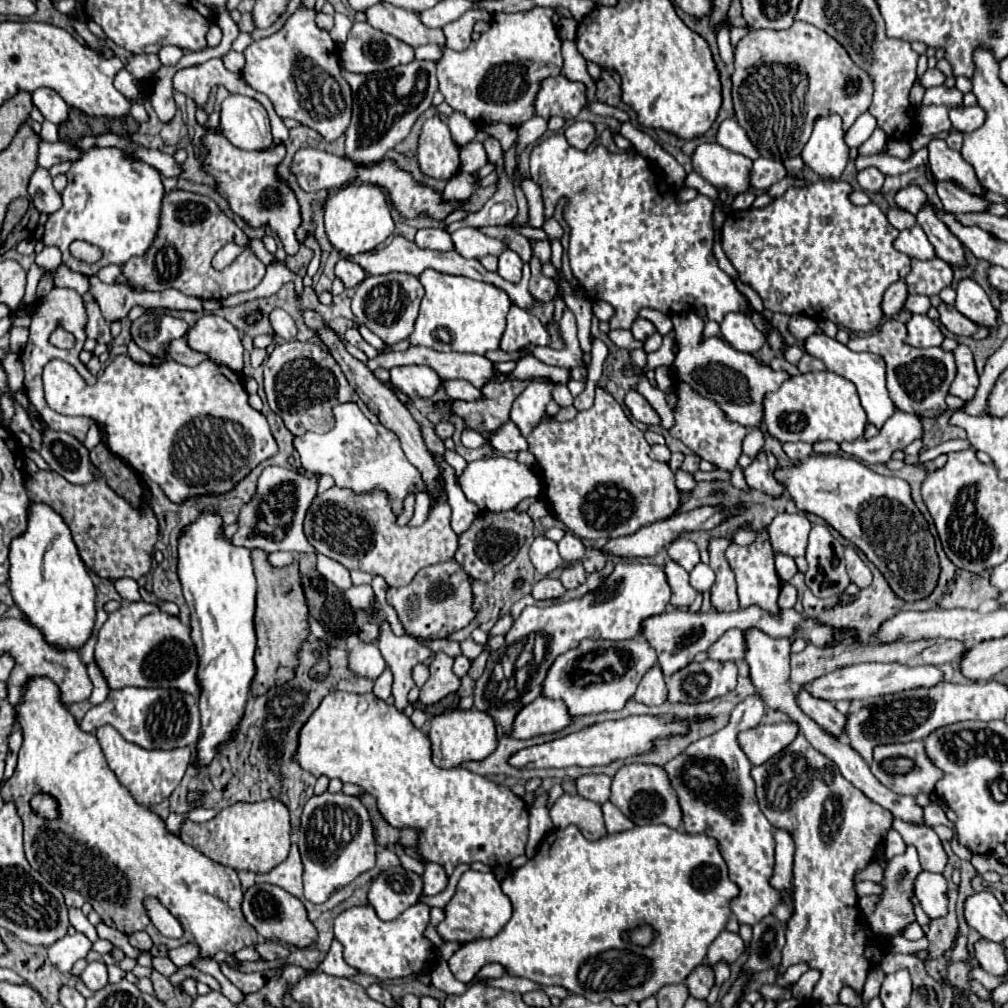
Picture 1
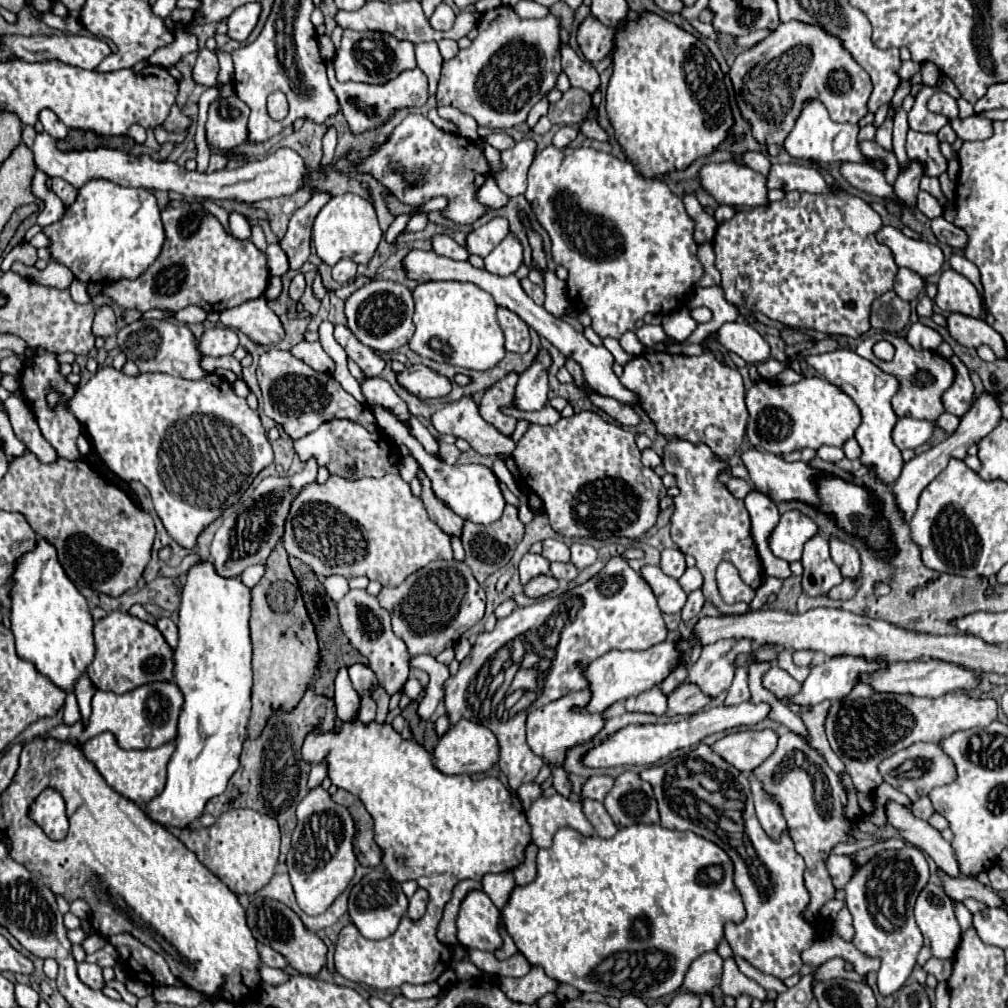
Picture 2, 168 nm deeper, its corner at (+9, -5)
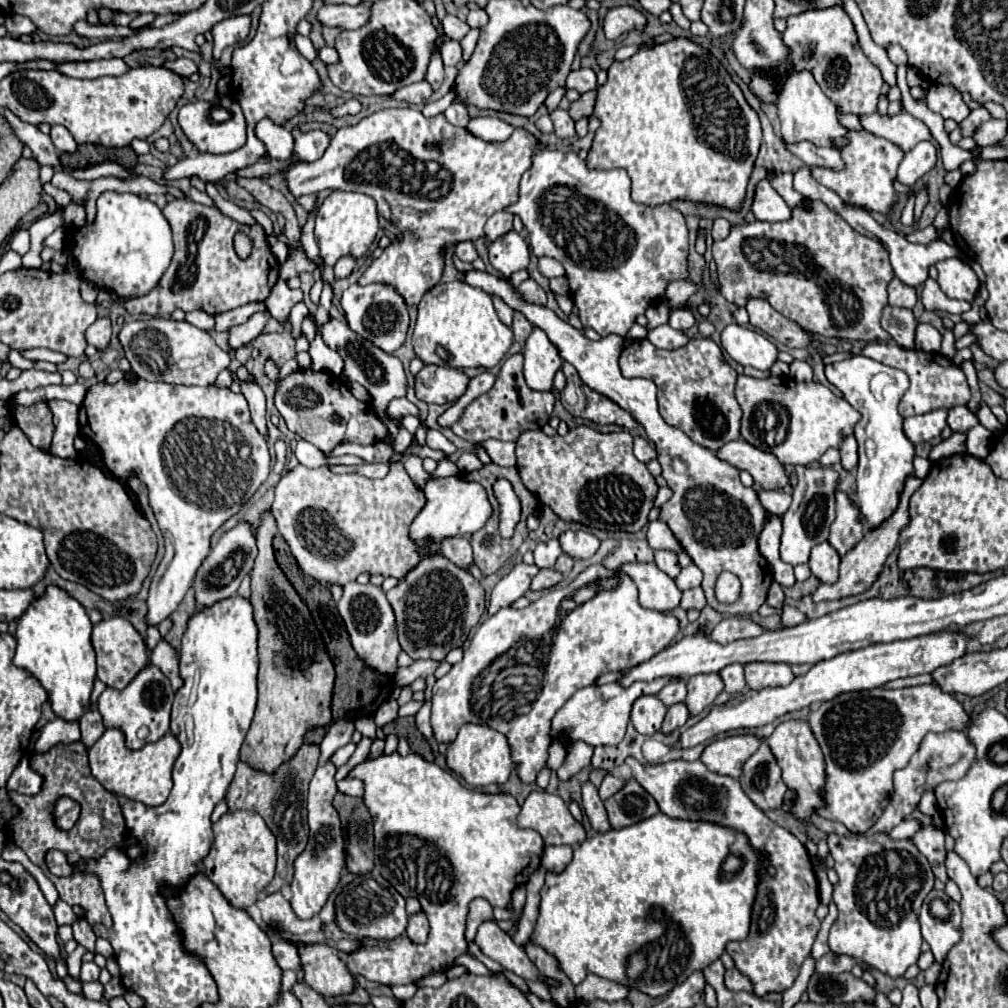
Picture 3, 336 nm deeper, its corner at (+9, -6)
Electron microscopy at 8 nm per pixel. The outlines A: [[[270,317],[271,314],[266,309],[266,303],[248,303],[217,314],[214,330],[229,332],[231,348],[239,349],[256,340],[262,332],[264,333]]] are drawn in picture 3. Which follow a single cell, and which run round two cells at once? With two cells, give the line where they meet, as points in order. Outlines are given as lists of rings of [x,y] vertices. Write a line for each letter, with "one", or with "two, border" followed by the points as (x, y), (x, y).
A: two, border (265, 309), (256, 311), (245, 321), (228, 331)

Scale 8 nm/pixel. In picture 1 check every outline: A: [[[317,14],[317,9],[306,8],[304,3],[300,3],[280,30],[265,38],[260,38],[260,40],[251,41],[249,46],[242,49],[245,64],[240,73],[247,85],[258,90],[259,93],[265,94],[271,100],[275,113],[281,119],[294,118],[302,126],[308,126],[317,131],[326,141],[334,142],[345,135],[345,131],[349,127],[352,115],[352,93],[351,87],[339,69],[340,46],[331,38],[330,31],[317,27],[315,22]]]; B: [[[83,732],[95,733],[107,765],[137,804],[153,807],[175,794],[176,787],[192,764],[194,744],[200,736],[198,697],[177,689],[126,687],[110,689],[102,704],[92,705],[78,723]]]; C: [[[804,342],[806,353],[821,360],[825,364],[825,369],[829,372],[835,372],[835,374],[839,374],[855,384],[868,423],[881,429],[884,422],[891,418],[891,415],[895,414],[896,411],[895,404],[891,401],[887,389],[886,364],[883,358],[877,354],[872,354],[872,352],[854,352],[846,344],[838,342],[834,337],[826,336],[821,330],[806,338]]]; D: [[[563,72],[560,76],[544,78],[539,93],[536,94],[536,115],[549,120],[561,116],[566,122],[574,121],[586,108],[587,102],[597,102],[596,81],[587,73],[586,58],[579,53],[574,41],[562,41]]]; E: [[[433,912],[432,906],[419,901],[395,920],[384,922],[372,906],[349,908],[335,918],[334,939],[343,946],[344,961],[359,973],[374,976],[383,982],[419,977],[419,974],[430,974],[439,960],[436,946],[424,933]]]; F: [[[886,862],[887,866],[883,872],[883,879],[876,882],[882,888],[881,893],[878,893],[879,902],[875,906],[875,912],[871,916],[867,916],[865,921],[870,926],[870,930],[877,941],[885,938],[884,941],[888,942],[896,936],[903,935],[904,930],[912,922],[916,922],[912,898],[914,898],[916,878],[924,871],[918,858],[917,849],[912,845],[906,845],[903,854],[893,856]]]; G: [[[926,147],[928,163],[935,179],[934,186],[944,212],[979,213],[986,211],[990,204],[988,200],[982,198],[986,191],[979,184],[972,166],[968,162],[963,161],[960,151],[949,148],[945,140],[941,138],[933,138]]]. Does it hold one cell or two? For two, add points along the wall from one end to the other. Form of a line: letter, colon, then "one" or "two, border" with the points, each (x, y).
A: one
B: two, border (95, 732), (101, 725), (108, 724), (128, 741), (147, 749), (192, 748)
C: one
D: two, border (562, 74), (573, 81), (580, 81), (583, 84), (587, 101)
E: one
F: one
G: two, border (935, 183), (941, 180), (954, 181), (971, 194), (981, 197)

